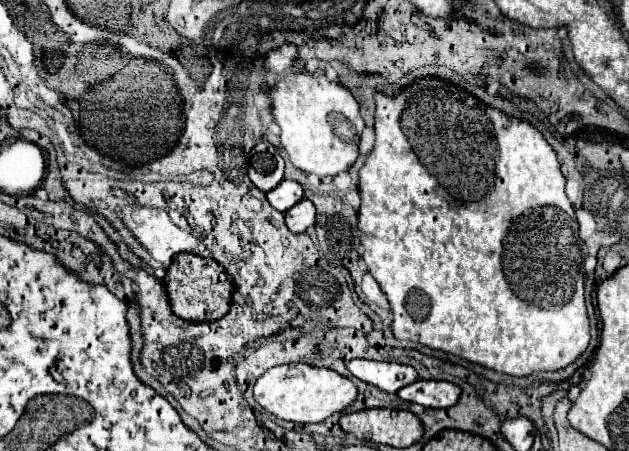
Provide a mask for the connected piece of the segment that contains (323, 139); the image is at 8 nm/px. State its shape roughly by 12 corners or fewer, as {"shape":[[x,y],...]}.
{"shape":[[264,55],[280,143],[300,171],[358,159],[364,121],[344,85]]}

